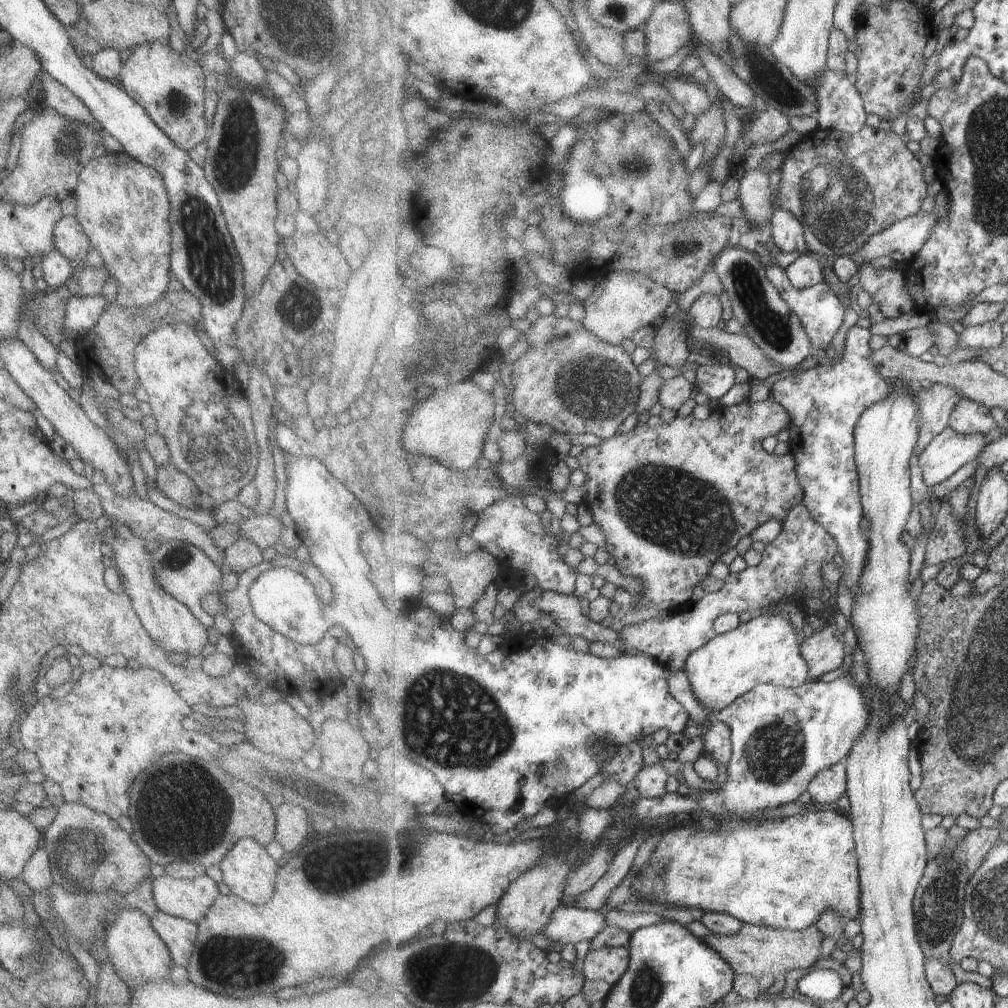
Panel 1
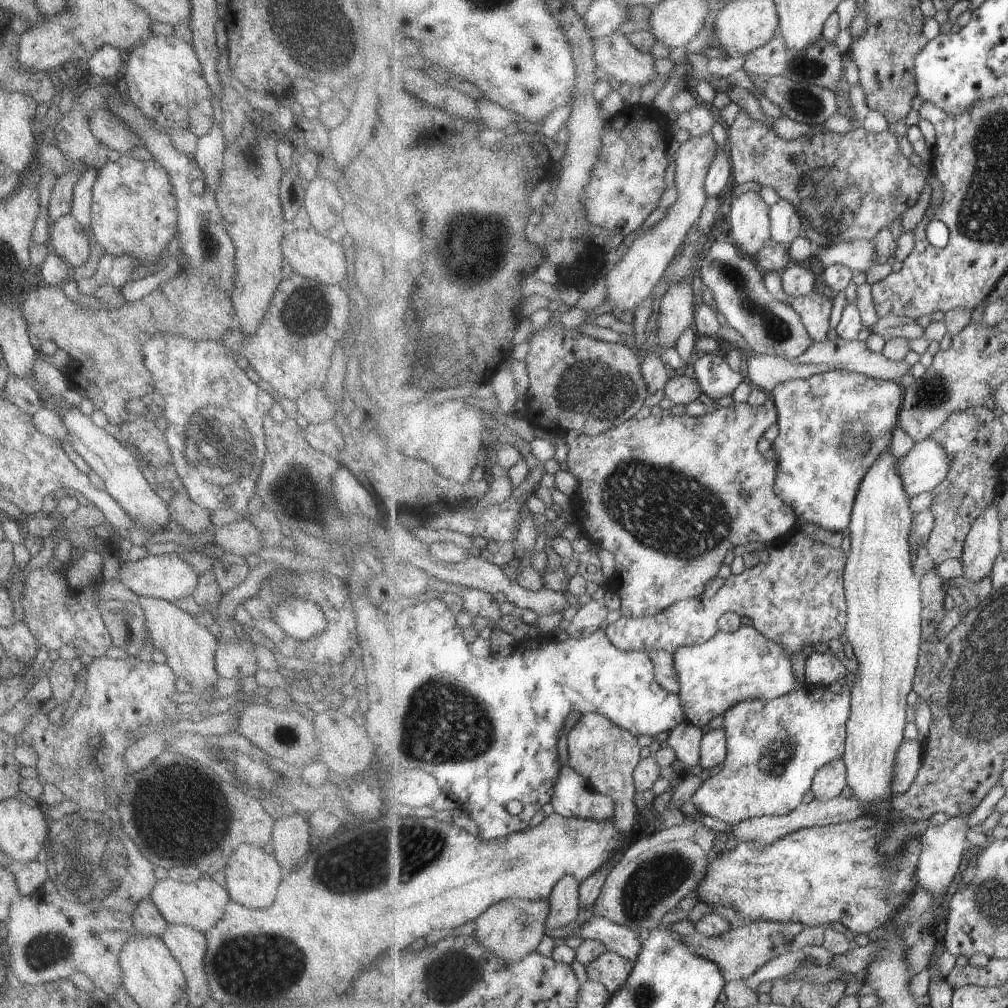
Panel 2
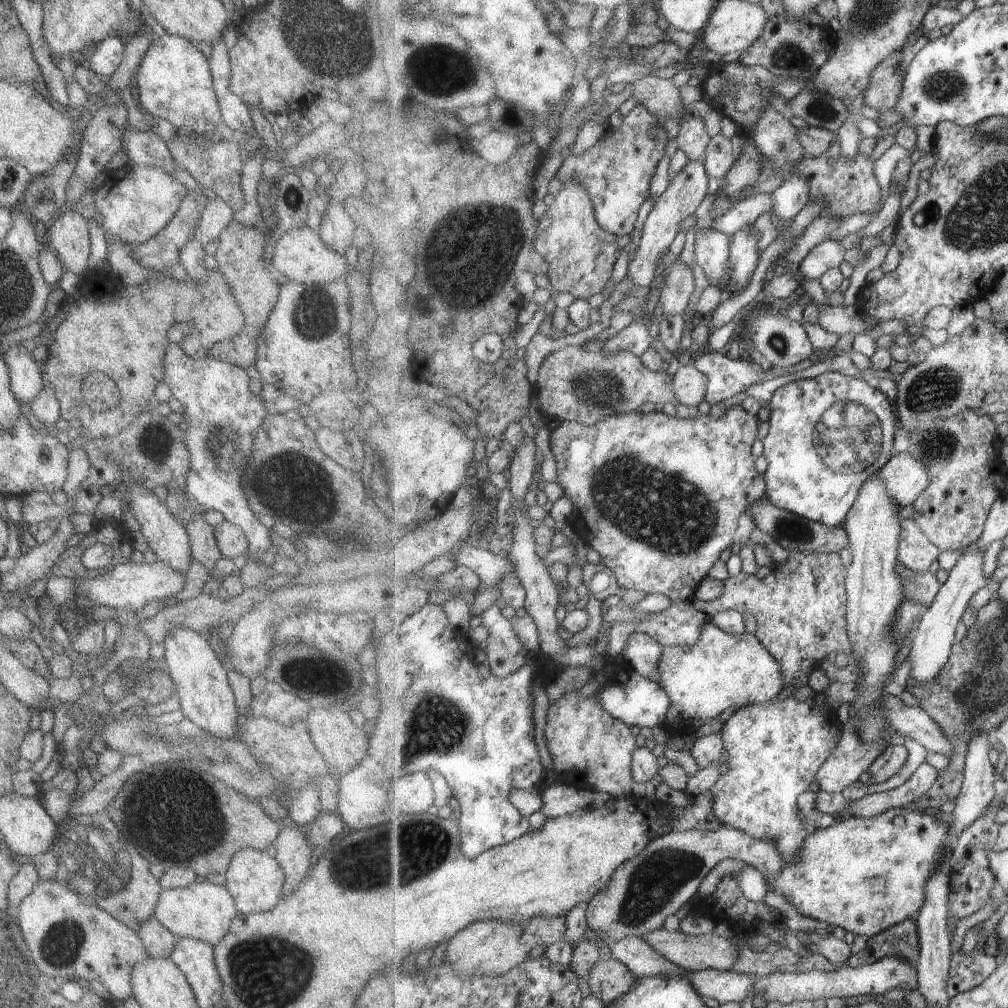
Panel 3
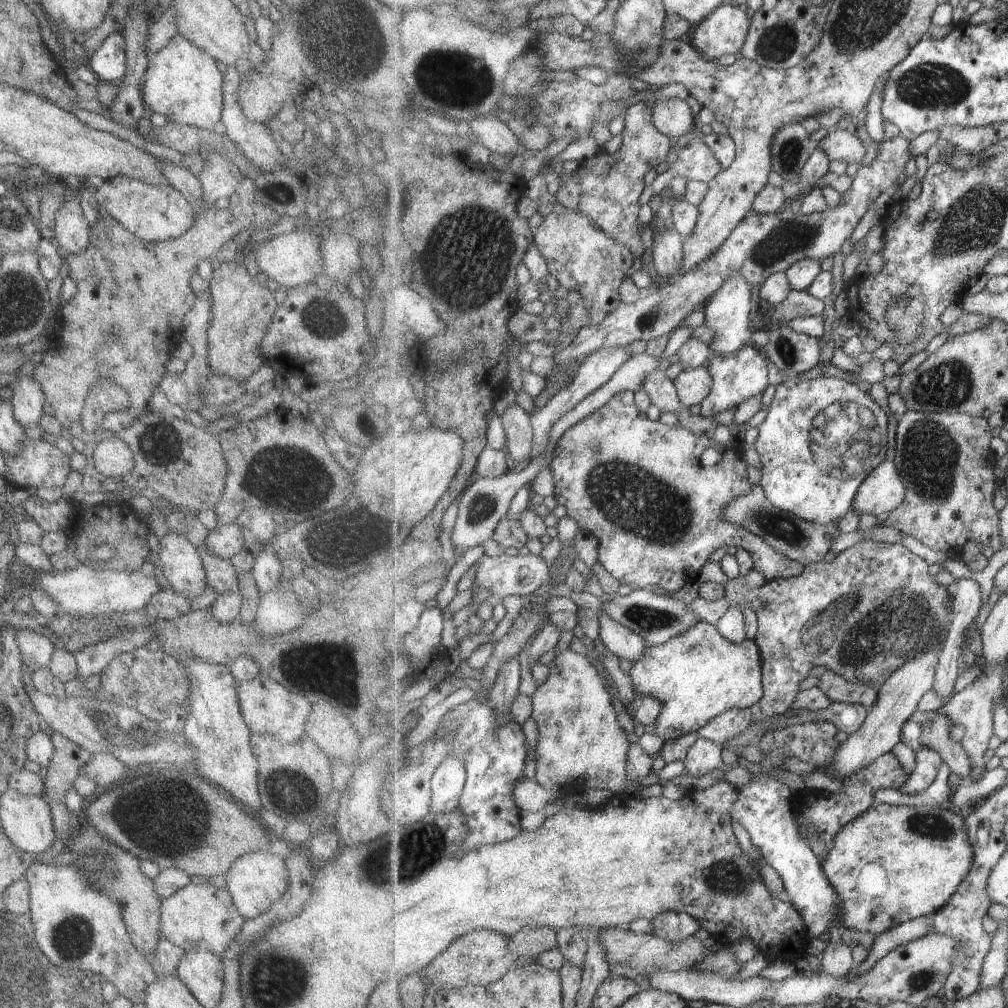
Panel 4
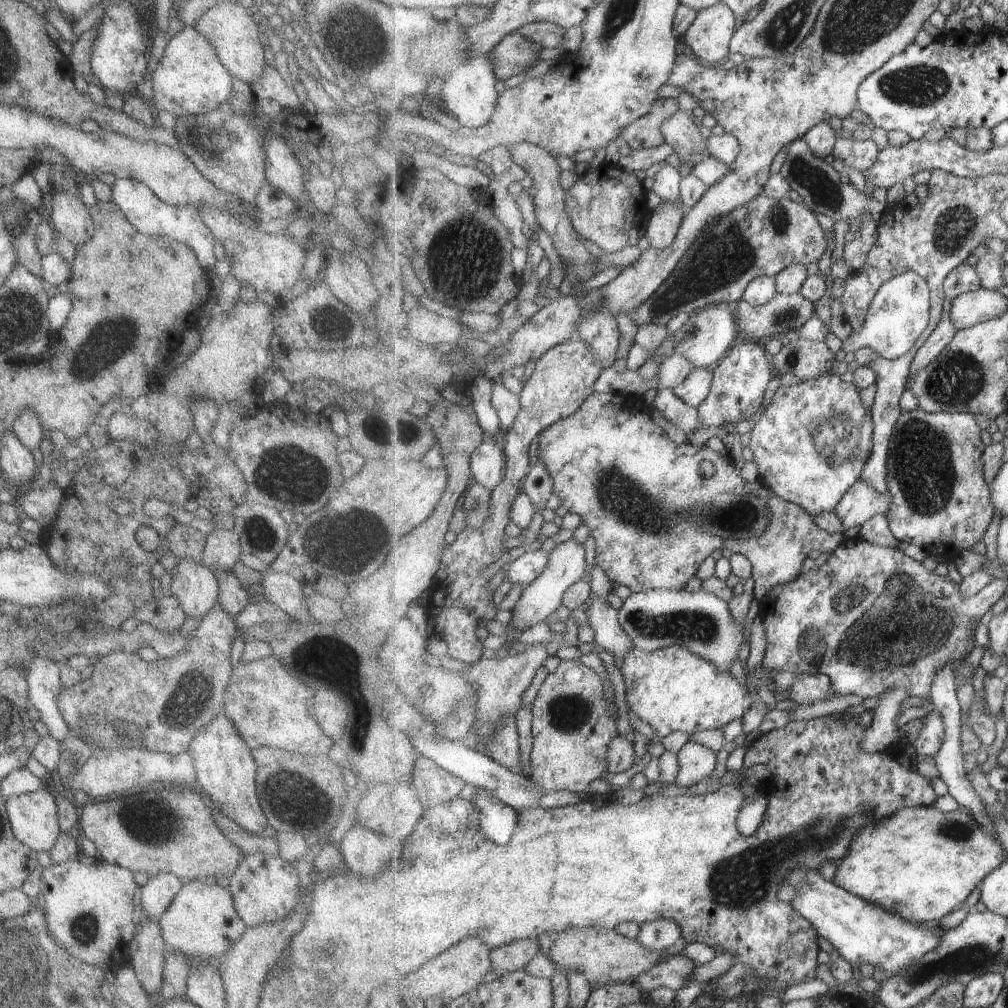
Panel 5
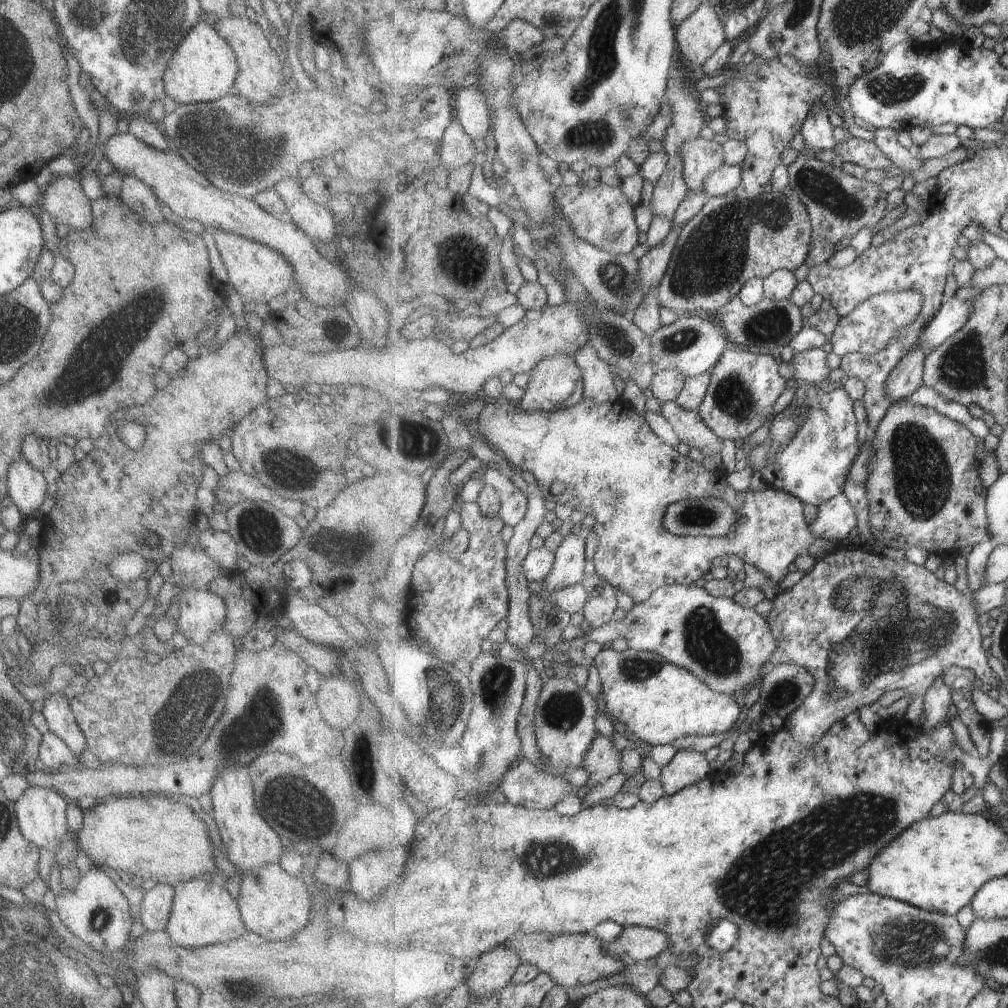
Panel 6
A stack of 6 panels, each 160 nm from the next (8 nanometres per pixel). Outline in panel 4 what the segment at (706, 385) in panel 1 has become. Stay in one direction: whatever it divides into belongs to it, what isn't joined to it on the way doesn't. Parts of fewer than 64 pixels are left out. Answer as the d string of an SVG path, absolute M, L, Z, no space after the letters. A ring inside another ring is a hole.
M755 344L745 345L740 351L737 351L731 355L720 355L714 354L709 364L707 364L710 373L714 378L714 388L712 393L702 402L701 418L705 421L709 417L723 412L723 410L729 410L736 406L743 404L745 400L749 398L755 398L757 394L763 394L769 386L769 360L762 349L757 347Z

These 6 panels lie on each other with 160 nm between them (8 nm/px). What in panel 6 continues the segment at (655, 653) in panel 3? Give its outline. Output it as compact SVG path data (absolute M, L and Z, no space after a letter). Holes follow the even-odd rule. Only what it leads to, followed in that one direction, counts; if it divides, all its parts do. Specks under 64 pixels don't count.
M596 577L594 580L587 579L586 584L589 586L589 600L585 605L582 614L593 628L599 628L606 625L611 620L611 616L617 610L617 592L607 579Z

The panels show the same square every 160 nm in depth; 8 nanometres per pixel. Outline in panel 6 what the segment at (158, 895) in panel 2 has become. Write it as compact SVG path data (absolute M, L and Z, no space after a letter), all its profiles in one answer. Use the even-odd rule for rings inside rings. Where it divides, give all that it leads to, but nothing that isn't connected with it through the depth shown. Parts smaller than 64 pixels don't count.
M202 877L173 885L173 900L164 932L175 946L196 948L225 943L244 934L245 928L234 897L225 887L204 882Z

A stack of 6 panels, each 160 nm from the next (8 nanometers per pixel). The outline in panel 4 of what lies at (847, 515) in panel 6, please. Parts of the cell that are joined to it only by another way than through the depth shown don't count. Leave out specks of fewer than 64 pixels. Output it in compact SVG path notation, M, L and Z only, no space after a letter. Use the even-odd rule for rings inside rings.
M885 461L863 481L851 511L879 518L893 512L903 502L906 486L894 461Z

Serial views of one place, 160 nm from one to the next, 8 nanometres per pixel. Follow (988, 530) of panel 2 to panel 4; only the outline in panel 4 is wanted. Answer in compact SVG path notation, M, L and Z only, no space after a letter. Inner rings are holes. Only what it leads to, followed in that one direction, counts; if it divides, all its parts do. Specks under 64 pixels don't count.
M946 638L941 643L931 645L916 659L898 668L879 688L877 700L868 712L866 721L850 735L838 748L836 757L836 775L846 777L855 774L855 771L875 762L880 756L893 750L899 742L902 742L902 728L917 710L919 700L925 692L934 687L936 668L940 661L940 650Z

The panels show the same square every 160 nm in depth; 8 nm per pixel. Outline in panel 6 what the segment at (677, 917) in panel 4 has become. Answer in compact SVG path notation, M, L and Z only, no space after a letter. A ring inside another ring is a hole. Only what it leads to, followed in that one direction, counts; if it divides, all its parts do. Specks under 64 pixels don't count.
M626 926L619 938L611 942L604 942L602 947L613 958L632 967L637 963L644 963L659 956L666 950L668 938L664 932L649 927Z

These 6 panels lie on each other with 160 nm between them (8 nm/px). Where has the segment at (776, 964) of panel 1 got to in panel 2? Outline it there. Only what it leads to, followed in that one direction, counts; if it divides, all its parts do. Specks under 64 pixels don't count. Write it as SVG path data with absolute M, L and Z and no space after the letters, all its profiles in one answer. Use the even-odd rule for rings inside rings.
M763 921L745 922L734 926L729 932L708 937L699 932L682 936L682 941L698 953L699 956L714 962L722 970L727 982L740 981L755 974L762 966L785 954L789 948L791 936Z

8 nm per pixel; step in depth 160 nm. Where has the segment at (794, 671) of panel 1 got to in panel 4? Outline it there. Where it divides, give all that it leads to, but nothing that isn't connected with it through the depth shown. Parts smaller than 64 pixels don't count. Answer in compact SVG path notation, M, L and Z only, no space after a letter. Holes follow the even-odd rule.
M701 621L686 633L673 637L662 645L651 644L640 661L629 671L636 694L652 696L661 703L661 714L656 720L655 732L666 741L675 740L683 734L700 731L720 714L733 709L750 709L764 695L762 657L755 639L741 644L725 638L715 625Z

